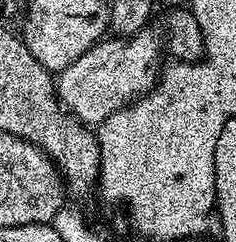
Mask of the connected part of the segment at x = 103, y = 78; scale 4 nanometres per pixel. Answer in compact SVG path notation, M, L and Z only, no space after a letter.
M153 28L132 36L109 36L92 46L79 60L56 75L57 96L64 109L90 128L100 127L117 110L146 95L163 69L163 38Z

